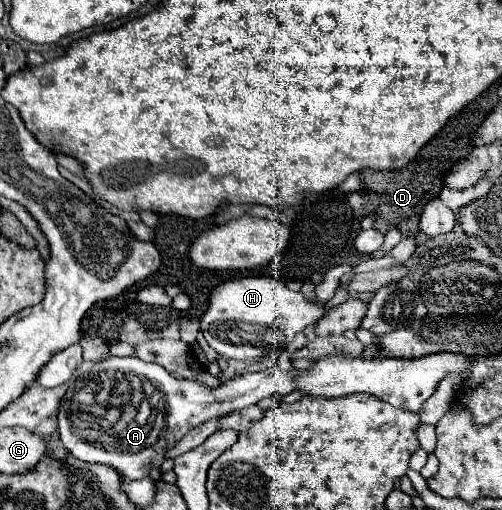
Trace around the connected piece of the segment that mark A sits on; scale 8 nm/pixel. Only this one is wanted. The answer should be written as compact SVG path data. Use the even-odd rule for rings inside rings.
M441 352L441 354L413 358L413 360L387 358L387 356L383 356L383 358L379 358L379 356L373 356L373 358L323 356L323 358L315 360L309 370L297 370L297 368L279 370L277 366L273 366L273 368L267 368L261 372L249 372L249 374L235 376L227 382L221 382L217 388L209 388L207 384L197 384L195 380L173 378L163 366L143 362L135 356L129 356L129 358L111 356L101 362L95 362L85 376L77 378L69 386L69 390L65 392L61 406L59 406L59 434L61 434L63 446L75 458L89 462L89 464L111 466L113 470L119 472L119 476L123 476L123 480L137 480L137 478L147 478L153 464L161 466L165 450L171 448L191 428L197 428L197 426L205 424L207 420L225 416L233 410L253 406L263 398L287 396L289 392L295 392L295 390L301 390L309 396L323 396L323 398L339 398L339 396L347 396L347 394L355 394L355 392L367 392L383 402L389 402L395 408L419 412L423 402L435 392L439 380L451 372L465 372L465 368L471 366L471 360L473 358L469 358L469 356L451 354L451 352Z

